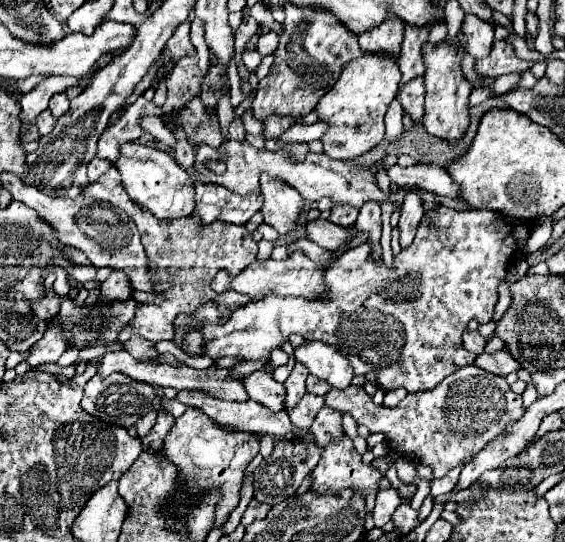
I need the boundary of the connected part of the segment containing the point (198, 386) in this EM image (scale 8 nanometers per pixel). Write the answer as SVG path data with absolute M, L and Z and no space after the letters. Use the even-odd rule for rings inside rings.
M125 350L119 352L107 352L103 356L103 362L99 366L99 374L101 376L109 376L113 372L123 372L127 376L131 376L133 380L139 382L147 382L151 386L171 386L175 390L203 390L205 394L215 394L217 398L229 398L229 400L249 400L247 398L247 390L243 390L243 378L231 378L231 370L233 368L217 368L211 366L207 370L195 370L189 368L185 364L181 364L179 360L175 360L171 354L161 354L159 362L137 362L131 354L127 354Z

